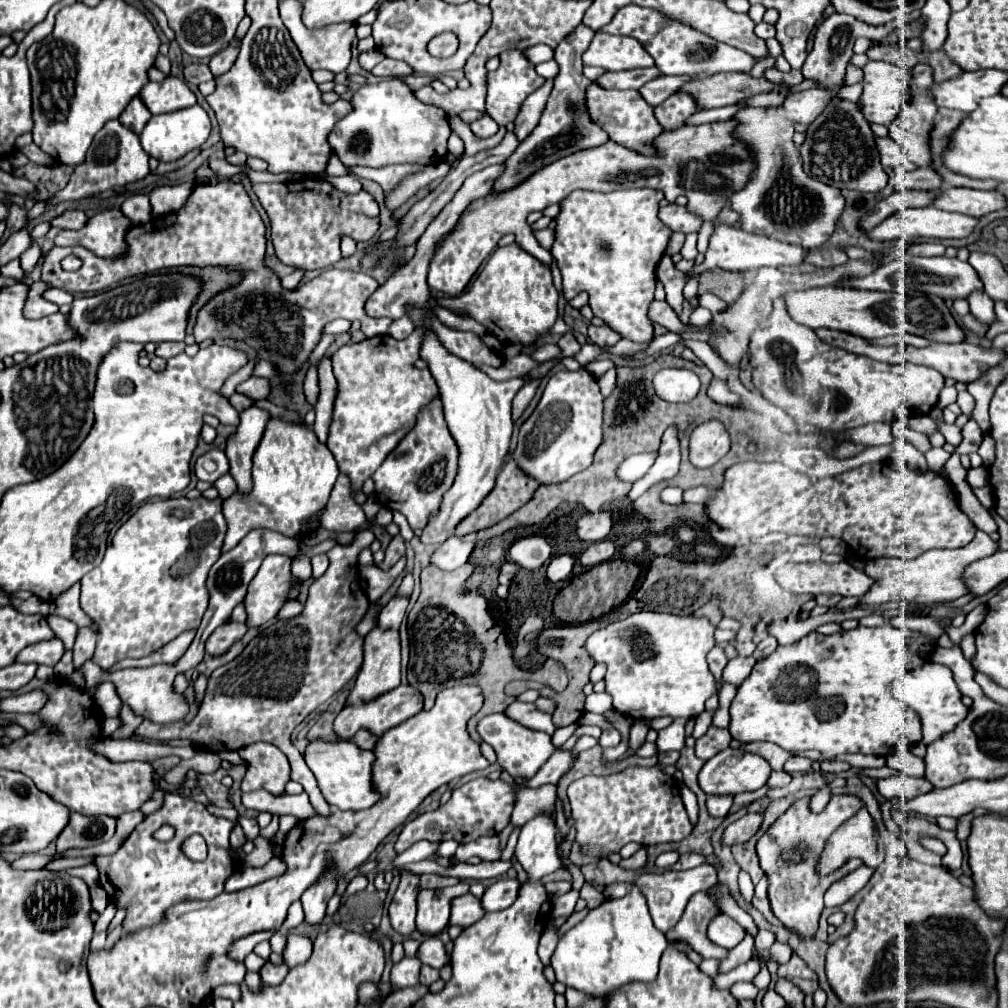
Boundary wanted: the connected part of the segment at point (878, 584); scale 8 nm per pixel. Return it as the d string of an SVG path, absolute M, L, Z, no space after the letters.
M976 531L974 539L958 549L932 549L922 553L916 559L898 559L898 557L882 557L866 561L865 573L874 579L874 584L860 599L862 605L884 605L892 601L908 601L908 603L950 603L958 597L966 595L968 589L960 581L964 567L976 559L988 557L996 551L996 543L984 533Z

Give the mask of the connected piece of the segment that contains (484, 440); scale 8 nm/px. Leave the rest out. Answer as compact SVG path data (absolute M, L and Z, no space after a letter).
M432 327L422 329L420 359L428 363L428 369L436 379L444 403L444 419L460 449L460 469L456 481L446 491L440 513L424 527L422 533L422 543L442 543L452 535L456 523L460 523L468 513L472 513L494 487L496 475L502 467L502 457L510 447L512 399L524 387L524 379L518 377L502 383L490 379L472 363L446 351Z

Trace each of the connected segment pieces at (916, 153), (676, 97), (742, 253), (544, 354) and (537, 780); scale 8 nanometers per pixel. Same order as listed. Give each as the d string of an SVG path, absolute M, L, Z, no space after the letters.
M918 63L912 69L912 103L908 103L908 107L904 107L904 111L900 113L900 117L896 119L896 123L892 123L890 129L890 137L900 145L900 149L908 155L908 159L916 165L916 167L930 167L932 165L932 151L930 151L930 133L934 129L934 117L936 117L936 107L932 107L932 103L928 103L928 95L924 95L924 91L928 91L928 87L932 85L932 67L928 63Z
M674 93L662 105L654 107L654 115L656 115L658 123L664 129L682 127L684 121L688 119L688 115L692 115L696 111L698 111L696 101L690 95L686 95L686 93Z
M722 225L722 227L716 227L714 235L710 237L710 245L708 245L704 261L692 268L689 273L695 278L712 267L720 267L726 271L742 271L742 273L756 271L760 267L786 267L786 265L796 267L796 265L802 265L804 259L806 259L806 251L800 245L780 243L780 241L766 239L760 235L744 233L742 229L732 229L728 225Z
M542 345L542 347L538 347L538 349L532 351L532 357L542 363L542 361L548 361L548 359L556 359L560 353L562 351L556 345Z
M556 749L552 753L552 757L542 765L542 769L526 783L528 787L540 787L544 783L558 783L558 779L574 765L576 757L572 755L572 751L566 749Z

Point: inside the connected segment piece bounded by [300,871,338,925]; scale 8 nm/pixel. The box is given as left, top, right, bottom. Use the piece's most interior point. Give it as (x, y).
(314, 900)

